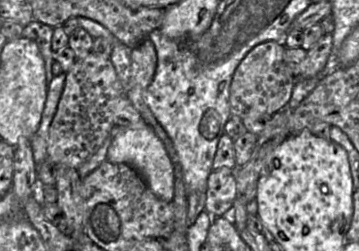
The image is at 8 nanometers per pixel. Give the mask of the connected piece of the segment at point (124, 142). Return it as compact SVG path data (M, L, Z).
M138 123L127 128L113 128L107 161L132 166L144 178L149 189L161 200L172 203L174 199L174 170L164 143L151 126Z

